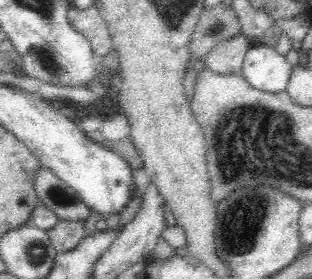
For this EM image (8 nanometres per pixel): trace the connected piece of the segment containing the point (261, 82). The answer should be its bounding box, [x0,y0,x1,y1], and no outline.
[241,45,293,91]

